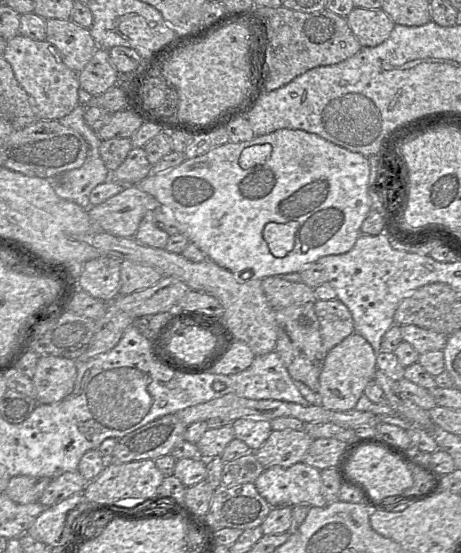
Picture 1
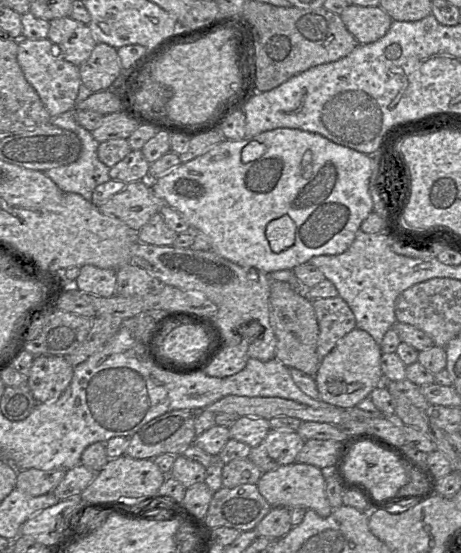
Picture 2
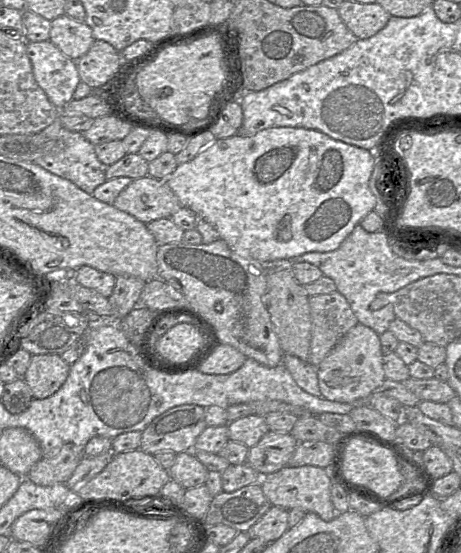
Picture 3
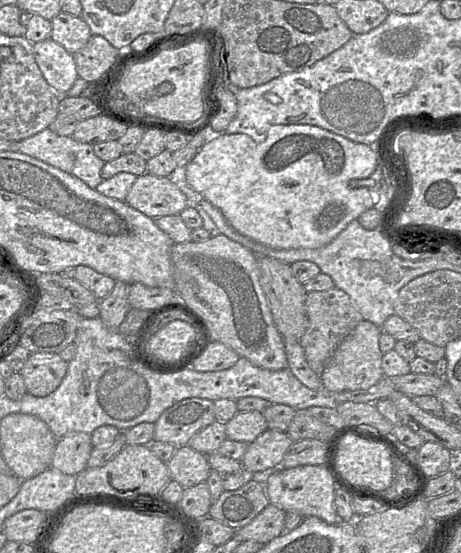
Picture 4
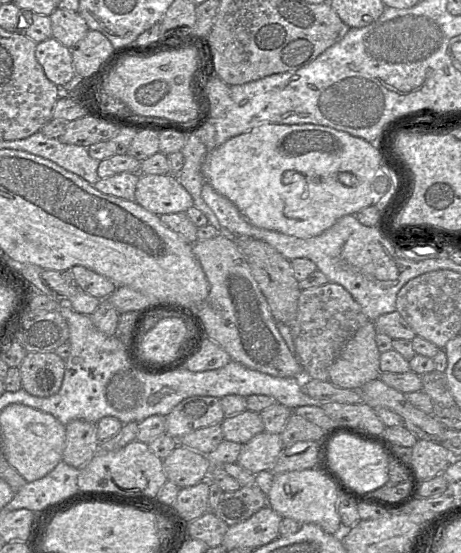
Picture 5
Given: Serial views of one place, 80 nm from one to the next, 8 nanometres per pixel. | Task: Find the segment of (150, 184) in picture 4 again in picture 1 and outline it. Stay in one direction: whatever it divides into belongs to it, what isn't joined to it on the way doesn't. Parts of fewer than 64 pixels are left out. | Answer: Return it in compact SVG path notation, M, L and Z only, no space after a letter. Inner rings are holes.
M125 185L123 191L105 202L88 208L94 226L114 236L134 237L146 212L153 209L154 198L138 188Z

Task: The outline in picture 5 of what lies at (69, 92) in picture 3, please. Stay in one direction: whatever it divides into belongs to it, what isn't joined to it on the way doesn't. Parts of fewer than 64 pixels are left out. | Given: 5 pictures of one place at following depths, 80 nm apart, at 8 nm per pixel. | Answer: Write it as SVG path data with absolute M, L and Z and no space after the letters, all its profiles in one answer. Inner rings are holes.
M54 37L37 43L35 56L48 79L57 86L64 86L76 75L71 49Z

